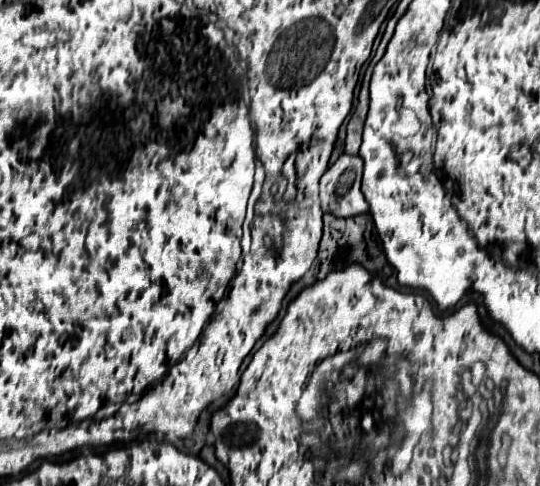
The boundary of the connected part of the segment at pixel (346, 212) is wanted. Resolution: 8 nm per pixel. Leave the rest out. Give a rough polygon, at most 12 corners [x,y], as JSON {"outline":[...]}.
{"outline":[[341,155],[321,177],[323,211],[367,213],[363,161]]}

